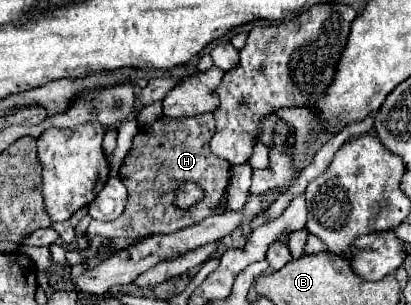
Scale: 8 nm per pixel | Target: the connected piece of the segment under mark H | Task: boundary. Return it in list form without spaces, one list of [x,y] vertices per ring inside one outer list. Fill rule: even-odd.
[[[213,114],[191,118],[157,120],[153,126],[141,126],[133,138],[133,146],[123,160],[119,178],[127,188],[127,206],[115,222],[105,226],[89,226],[91,234],[103,234],[107,240],[137,240],[151,234],[169,234],[187,226],[199,224],[221,204],[229,184],[231,164],[209,150],[209,140],[215,132]],[[181,182],[195,182],[205,190],[205,200],[183,212],[173,204],[173,192]]]

